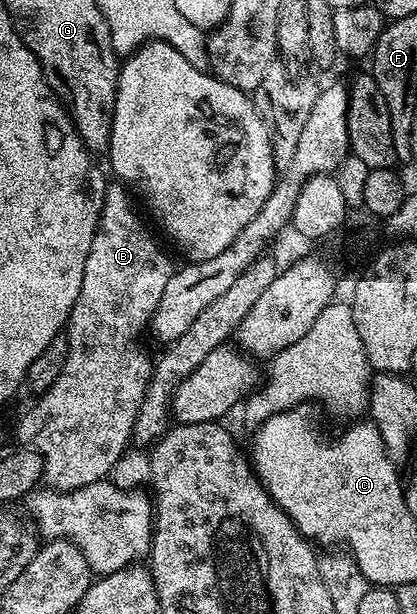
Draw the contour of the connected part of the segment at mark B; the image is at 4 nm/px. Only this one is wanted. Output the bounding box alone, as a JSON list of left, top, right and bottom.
[16,185,175,491]

